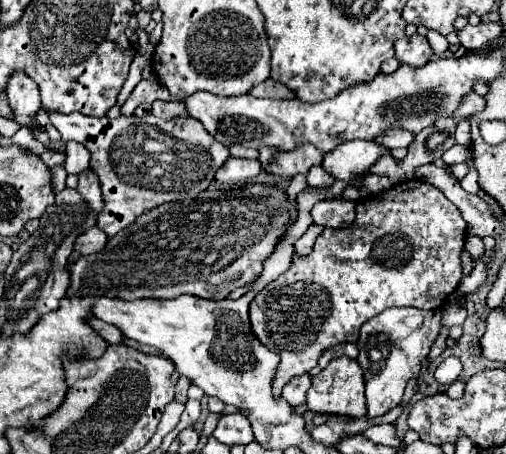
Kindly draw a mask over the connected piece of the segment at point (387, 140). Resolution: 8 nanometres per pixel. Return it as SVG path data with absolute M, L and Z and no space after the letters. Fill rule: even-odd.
M389 130L389 134L381 134L381 138L375 138L373 142L387 146L387 150L407 148L413 142L413 134L407 130Z

